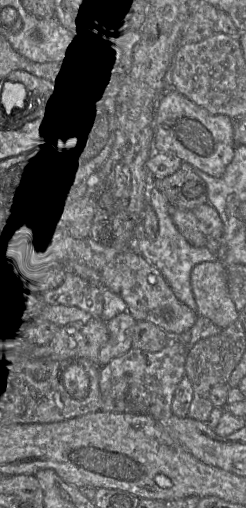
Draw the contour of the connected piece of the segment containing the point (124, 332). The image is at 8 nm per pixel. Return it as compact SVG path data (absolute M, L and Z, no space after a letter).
M122 312L106 322L109 339L98 355L98 365L104 366L132 348L134 329L137 321L128 312Z

